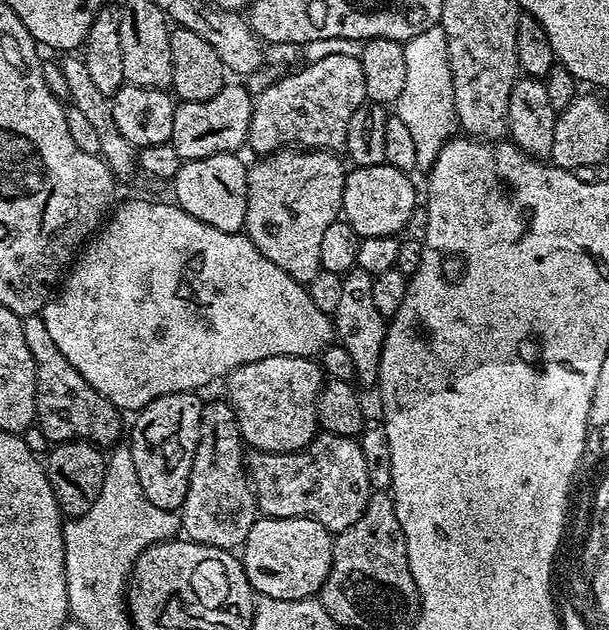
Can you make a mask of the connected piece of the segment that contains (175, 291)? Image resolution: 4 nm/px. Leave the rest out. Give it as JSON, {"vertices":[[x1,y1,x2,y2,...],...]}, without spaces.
{"vertices":[[126,202,118,211,115,209,105,225,101,227,97,237,81,251,80,257,69,267,61,283,60,292,55,293,40,312,44,320,44,328,48,328,56,348,64,352,64,360,68,360,68,364,72,364,72,368,76,368,76,372,80,372,80,376,84,376,84,380,88,380,88,384,96,388,96,392,103,394,113,406,118,407,119,411,137,412,152,400,165,394,175,394,185,390,201,391,201,386,206,386,217,378,225,379,233,370,244,364,252,364,256,360,264,360,272,356,314,358,331,345,332,335,335,333,331,315,320,312,320,308,312,304,312,296,303,283,292,280,288,272,276,268,272,260,265,258,251,244,245,233,220,232,196,220,191,214,184,212,181,206,167,202]]}

